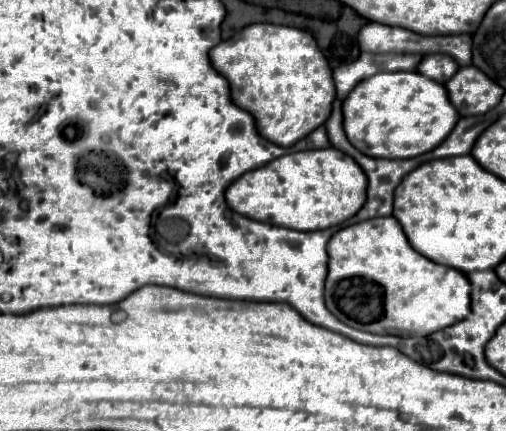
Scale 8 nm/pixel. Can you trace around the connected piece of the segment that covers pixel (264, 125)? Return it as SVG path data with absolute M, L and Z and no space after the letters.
M249 24L231 40L217 44L209 56L213 68L229 80L235 104L253 114L259 134L269 142L293 146L327 122L335 100L335 82L327 60L307 30Z

